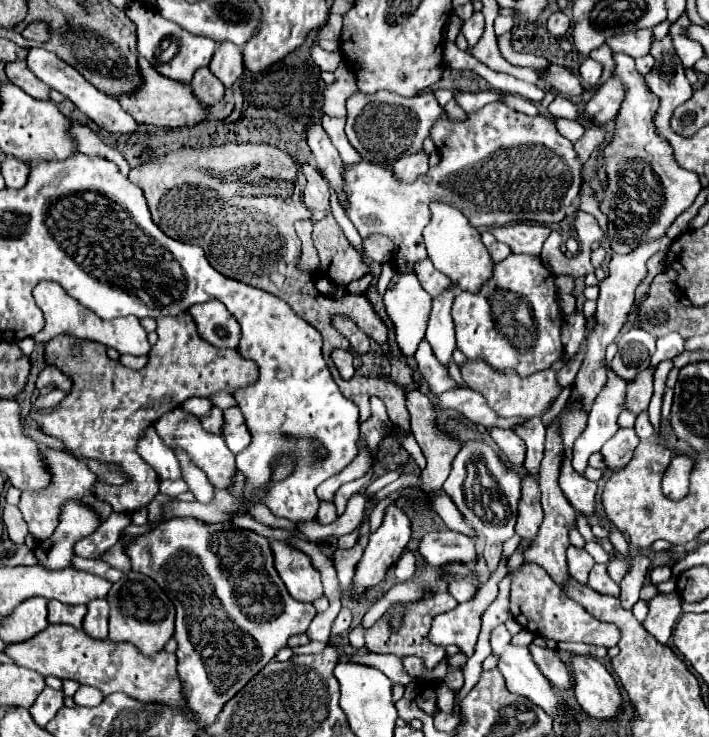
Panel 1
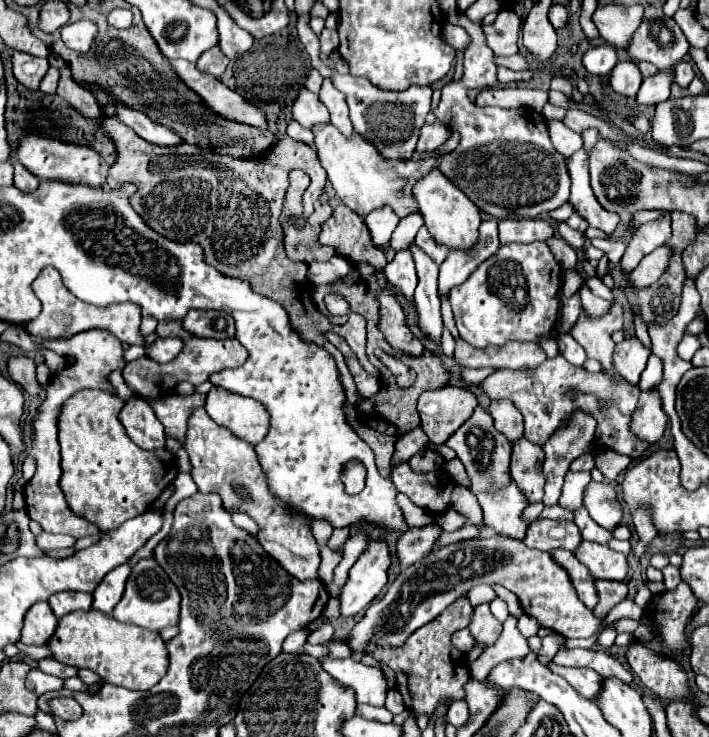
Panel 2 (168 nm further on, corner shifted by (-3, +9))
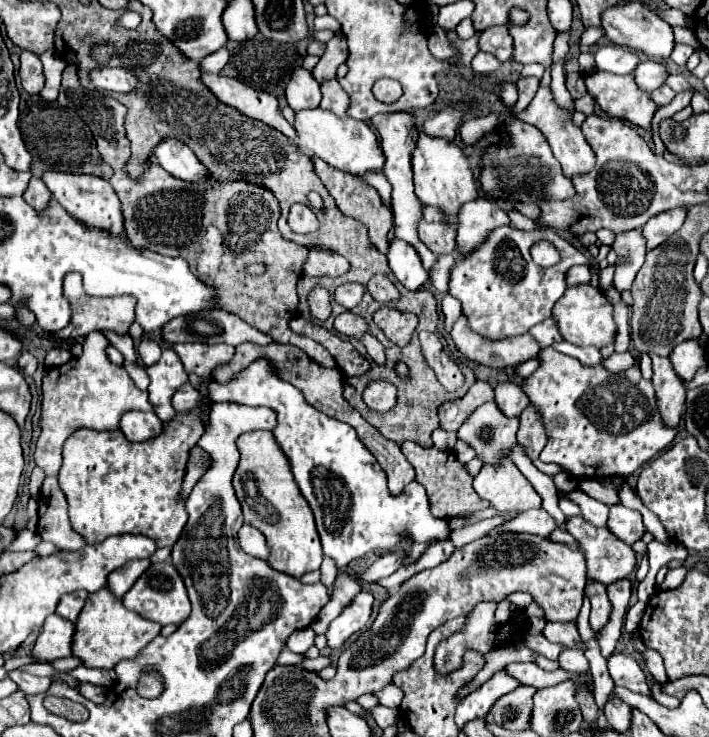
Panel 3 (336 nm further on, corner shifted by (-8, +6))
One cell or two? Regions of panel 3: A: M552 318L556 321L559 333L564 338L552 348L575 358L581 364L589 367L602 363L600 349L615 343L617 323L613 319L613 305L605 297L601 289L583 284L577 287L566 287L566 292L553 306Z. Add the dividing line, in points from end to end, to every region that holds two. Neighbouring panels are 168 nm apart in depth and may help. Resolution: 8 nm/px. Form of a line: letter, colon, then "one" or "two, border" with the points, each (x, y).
A: two, border (564, 341), (581, 346), (593, 345), (599, 349)

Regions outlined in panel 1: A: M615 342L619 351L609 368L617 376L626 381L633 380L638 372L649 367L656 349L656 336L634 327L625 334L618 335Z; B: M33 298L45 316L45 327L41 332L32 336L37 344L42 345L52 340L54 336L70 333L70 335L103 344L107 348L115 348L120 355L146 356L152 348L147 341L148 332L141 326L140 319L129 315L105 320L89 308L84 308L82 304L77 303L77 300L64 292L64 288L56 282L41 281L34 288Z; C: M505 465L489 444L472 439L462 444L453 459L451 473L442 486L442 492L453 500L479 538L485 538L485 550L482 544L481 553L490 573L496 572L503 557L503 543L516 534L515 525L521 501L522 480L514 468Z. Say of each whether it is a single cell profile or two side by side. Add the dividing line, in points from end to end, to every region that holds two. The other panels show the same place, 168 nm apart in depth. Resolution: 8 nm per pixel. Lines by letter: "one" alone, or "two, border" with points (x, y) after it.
A: one
B: one
C: one

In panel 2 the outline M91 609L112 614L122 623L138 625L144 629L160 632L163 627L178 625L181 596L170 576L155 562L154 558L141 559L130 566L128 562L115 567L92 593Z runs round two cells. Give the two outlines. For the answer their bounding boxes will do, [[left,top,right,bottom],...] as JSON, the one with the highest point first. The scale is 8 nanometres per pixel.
[[111,558,181,632],[91,562,131,614]]

